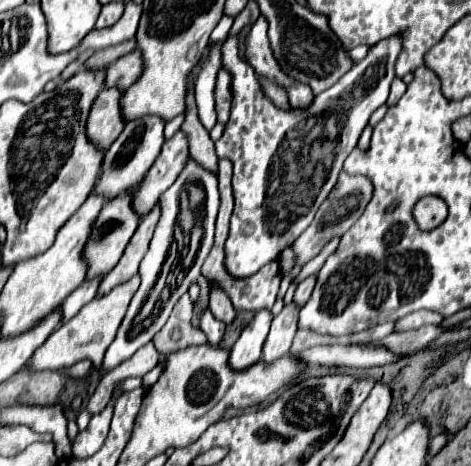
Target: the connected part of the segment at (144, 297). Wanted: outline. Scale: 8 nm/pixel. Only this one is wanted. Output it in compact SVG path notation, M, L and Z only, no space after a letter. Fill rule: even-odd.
M191 160L183 174L175 180L175 184L163 194L163 198L159 200L159 204L163 204L163 214L161 214L161 220L159 220L159 226L153 234L153 240L151 240L151 246L141 262L141 268L139 268L139 276L141 276L141 286L139 290L135 292L129 308L127 308L127 314L119 326L119 332L115 336L115 340L111 342L111 346L107 348L105 352L105 358L103 358L103 374L107 374L111 368L115 368L117 364L121 364L123 360L127 360L129 356L133 356L141 346L145 346L149 340L153 340L153 336L163 328L163 324L167 322L173 306L177 304L177 300L189 290L191 282L195 282L199 276L201 276L201 266L213 246L213 232L215 232L215 218L217 218L217 208L219 208L219 190L217 190L217 176L203 170L201 166L195 166L195 162ZM189 184L201 184L203 188L203 194L209 194L209 214L205 210L203 214L203 222L201 222L201 228L203 228L203 236L201 236L201 242L199 242L199 248L193 250L185 250L177 246L177 240L175 240L175 222L177 222L177 216L181 212L181 192L189 186Z

